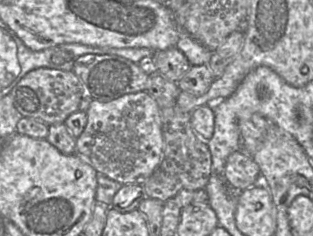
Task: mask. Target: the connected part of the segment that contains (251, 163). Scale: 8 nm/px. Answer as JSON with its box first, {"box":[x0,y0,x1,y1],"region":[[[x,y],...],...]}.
{"box":[223,150,266,190],"region":[[[243,150],[233,152],[227,158],[223,178],[233,188],[245,190],[254,186],[266,186],[260,175],[259,165]]]}

